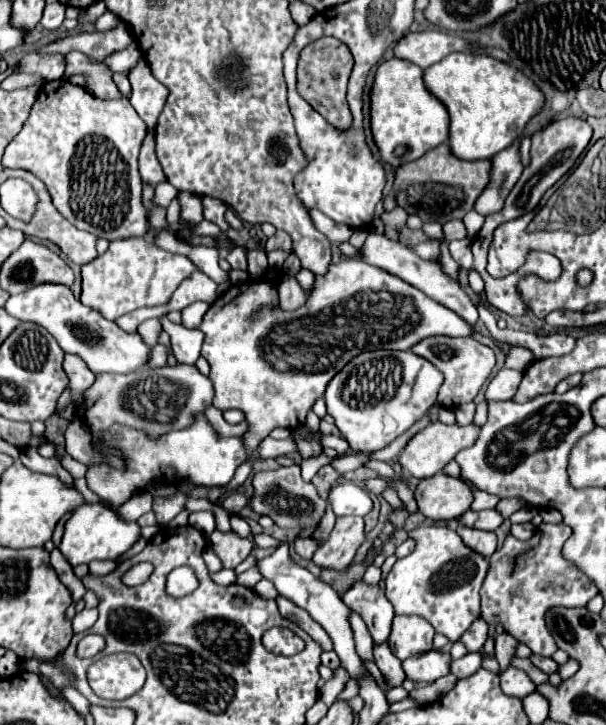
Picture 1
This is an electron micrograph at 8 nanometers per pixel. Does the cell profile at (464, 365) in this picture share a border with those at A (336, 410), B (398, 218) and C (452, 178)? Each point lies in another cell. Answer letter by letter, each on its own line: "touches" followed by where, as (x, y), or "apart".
A: touches (435, 367)
B: apart
C: apart

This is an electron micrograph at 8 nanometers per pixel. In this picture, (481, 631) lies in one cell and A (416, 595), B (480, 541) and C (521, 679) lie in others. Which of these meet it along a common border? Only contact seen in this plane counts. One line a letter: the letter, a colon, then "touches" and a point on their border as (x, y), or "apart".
A: touches (468, 627)
B: apart
C: apart

